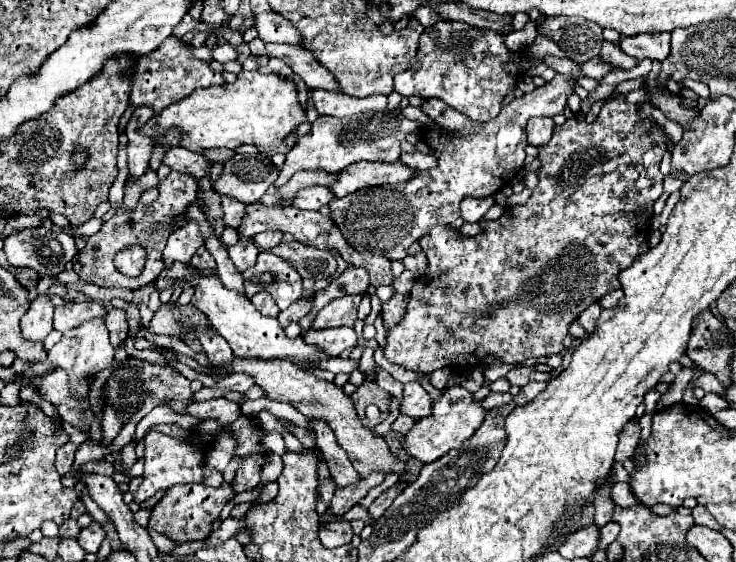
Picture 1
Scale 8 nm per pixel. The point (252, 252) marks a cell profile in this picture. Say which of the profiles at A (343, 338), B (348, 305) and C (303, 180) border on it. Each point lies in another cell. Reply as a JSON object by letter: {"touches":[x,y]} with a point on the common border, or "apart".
{"A":"apart","B":"apart","C":"apart"}

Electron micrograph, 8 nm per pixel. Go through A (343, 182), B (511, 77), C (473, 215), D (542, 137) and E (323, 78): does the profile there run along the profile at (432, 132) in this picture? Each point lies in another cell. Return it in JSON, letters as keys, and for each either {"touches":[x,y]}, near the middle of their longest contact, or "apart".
{"A":{"touches":[376,186]},"B":{"touches":[463,113]},"C":{"touches":[472,197]},"D":{"touches":[527,122]},"E":"apart"}

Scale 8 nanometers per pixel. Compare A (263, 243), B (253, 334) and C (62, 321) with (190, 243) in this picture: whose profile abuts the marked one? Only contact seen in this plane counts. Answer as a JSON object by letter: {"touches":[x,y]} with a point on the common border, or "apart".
{"A":"apart","B":{"touches":[177,262]},"C":"apart"}

